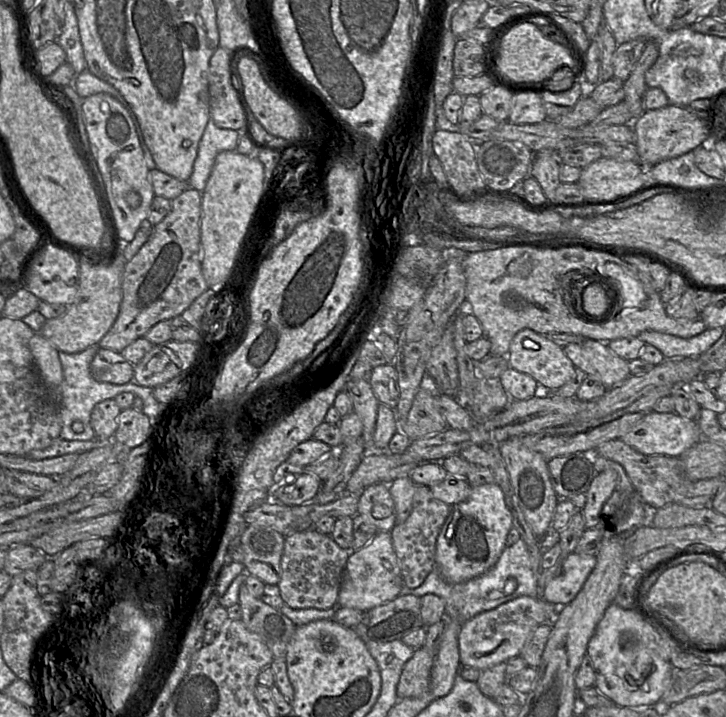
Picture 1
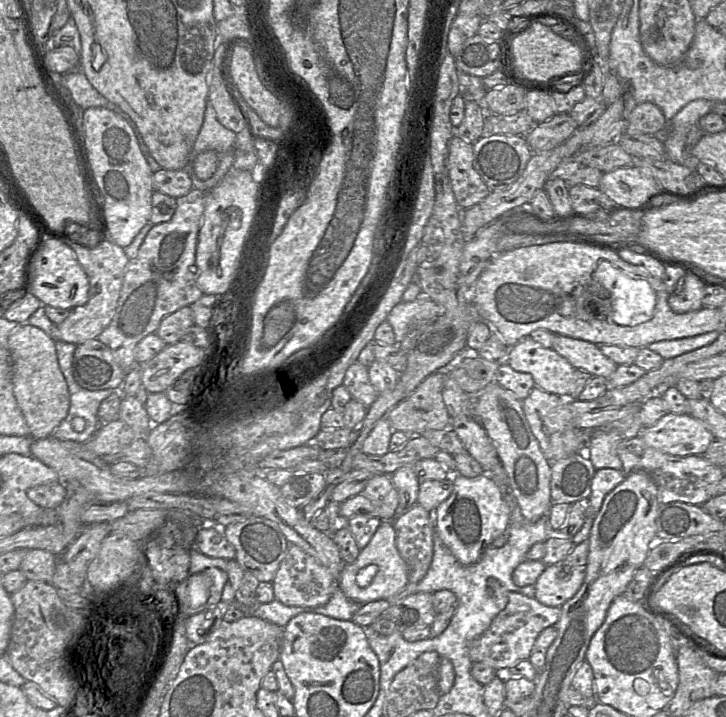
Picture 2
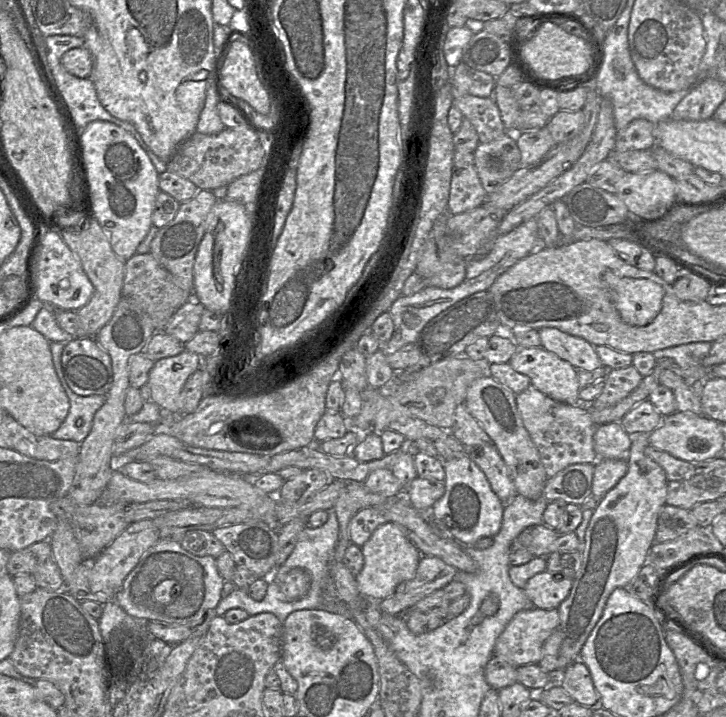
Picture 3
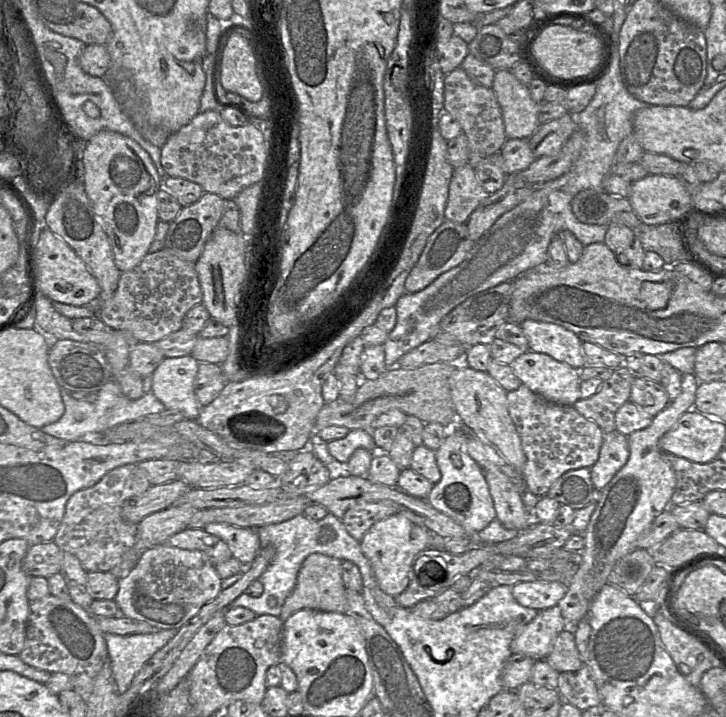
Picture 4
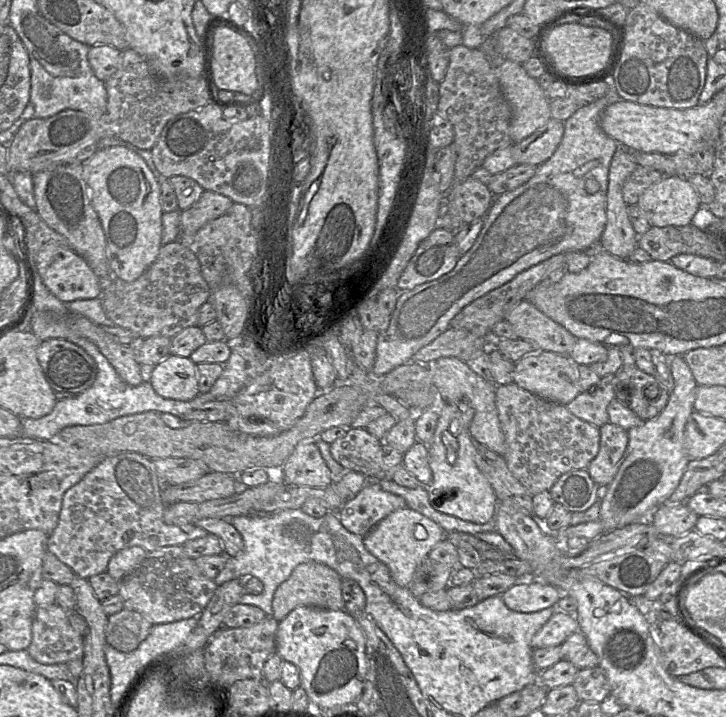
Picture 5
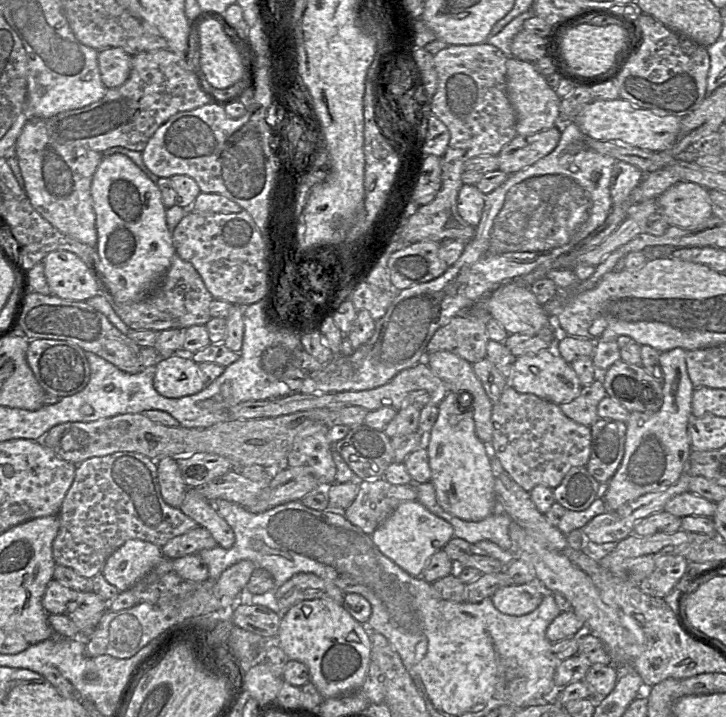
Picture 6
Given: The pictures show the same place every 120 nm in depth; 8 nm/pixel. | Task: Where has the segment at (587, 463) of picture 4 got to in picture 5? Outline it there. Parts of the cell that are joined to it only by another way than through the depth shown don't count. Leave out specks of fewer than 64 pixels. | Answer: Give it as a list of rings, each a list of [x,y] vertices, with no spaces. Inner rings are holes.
[[[513,382],[496,386],[495,402],[506,441],[506,452],[502,457],[513,475],[532,496],[549,491],[563,474],[571,470],[586,469],[598,454],[599,428],[573,415],[565,405],[541,398]]]

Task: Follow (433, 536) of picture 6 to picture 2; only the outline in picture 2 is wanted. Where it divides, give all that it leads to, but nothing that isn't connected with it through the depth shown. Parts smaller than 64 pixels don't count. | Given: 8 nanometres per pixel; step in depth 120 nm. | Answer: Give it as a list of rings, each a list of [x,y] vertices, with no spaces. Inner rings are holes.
[[[382,521],[370,542],[360,550],[357,559],[345,564],[338,577],[338,587],[344,595],[360,604],[388,599],[409,583],[407,565],[396,547],[393,522]]]

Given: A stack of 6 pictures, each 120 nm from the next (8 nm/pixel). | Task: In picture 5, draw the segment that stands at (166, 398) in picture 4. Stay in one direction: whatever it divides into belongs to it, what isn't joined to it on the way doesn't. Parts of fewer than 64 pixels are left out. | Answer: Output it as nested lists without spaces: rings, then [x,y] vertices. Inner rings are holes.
[[[169,355],[155,366],[151,384],[166,399],[190,401],[200,394],[197,365],[189,357]]]

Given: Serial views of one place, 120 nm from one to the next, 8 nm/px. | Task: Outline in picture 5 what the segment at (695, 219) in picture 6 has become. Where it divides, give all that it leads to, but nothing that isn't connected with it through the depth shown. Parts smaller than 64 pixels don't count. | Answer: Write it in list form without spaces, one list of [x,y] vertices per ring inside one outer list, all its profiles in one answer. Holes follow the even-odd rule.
[[[666,175],[647,188],[637,205],[652,227],[689,225],[701,207],[693,186],[678,175]]]

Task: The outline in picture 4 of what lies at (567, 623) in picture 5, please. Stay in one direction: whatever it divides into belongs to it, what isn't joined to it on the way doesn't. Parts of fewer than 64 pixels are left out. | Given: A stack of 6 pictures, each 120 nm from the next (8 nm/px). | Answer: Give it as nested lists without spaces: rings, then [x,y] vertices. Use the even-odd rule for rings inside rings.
[[[558,605],[541,610],[515,635],[510,644],[511,652],[544,660],[551,652],[556,637],[567,627]]]

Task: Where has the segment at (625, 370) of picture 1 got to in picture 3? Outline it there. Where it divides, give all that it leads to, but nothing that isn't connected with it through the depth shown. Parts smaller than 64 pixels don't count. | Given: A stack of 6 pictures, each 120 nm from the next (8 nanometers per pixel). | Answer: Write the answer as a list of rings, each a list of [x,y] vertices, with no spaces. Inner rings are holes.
[[[544,327],[538,331],[541,347],[555,353],[577,370],[592,371],[603,366],[594,346],[587,340],[553,327]]]

